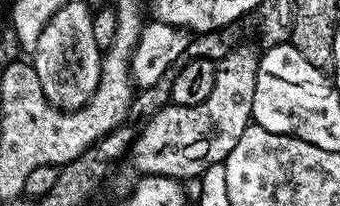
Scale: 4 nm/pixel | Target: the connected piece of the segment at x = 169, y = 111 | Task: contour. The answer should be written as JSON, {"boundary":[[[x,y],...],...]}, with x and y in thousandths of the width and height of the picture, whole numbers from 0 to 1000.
{"boundary":[[[694,218],[656,282],[641,286],[632,325],[635,379],[624,447],[603,485],[565,515],[518,515],[494,505],[476,515],[462,549],[418,597],[400,646],[397,684],[379,714],[379,772],[409,820],[412,850],[459,845],[488,864],[541,874],[538,864],[582,869],[621,806],[659,786],[685,738],[697,680],[709,680],[709,641],[741,607],[744,447],[756,432],[756,330],[762,325],[765,248],[738,223]]]}

